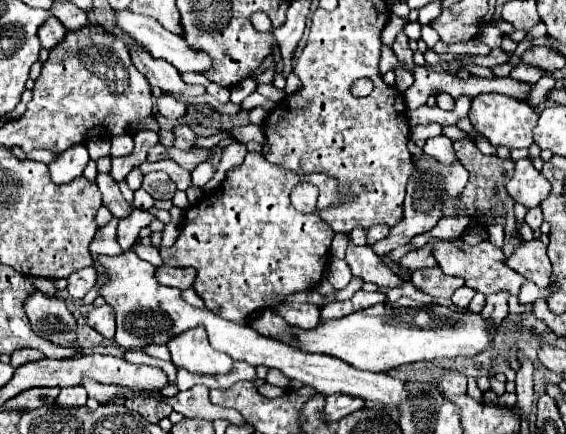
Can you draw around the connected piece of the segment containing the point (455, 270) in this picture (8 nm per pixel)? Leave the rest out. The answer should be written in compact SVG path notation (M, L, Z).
M430 237L430 241L426 243L430 245L430 249L434 251L434 257L438 261L438 265L442 267L442 271L446 275L454 275L454 277L462 277L466 281L466 285L474 291L480 291L484 295L488 293L496 293L500 289L510 291L512 295L518 295L520 285L524 283L524 277L510 271L510 267L506 267L502 263L502 249L494 247L490 241L482 241L478 245L468 245L464 239L436 239Z

